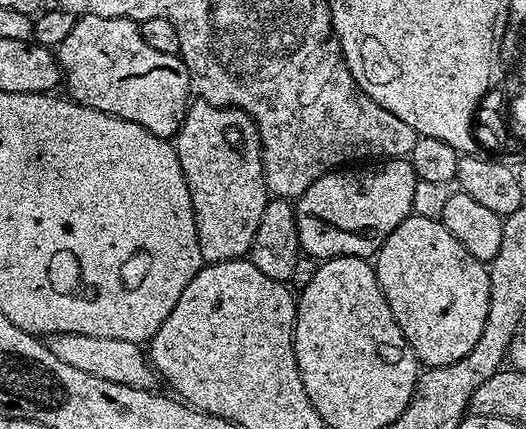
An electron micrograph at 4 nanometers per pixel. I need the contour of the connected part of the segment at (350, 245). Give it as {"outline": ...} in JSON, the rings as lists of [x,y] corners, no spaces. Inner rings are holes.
{"outline":[[[384,159],[377,169],[368,167],[348,167],[343,171],[324,173],[301,197],[294,201],[298,243],[307,256],[317,259],[329,257],[375,258],[376,253],[386,243],[386,239],[403,221],[413,216],[414,189],[417,183],[416,172],[408,159]]]}

